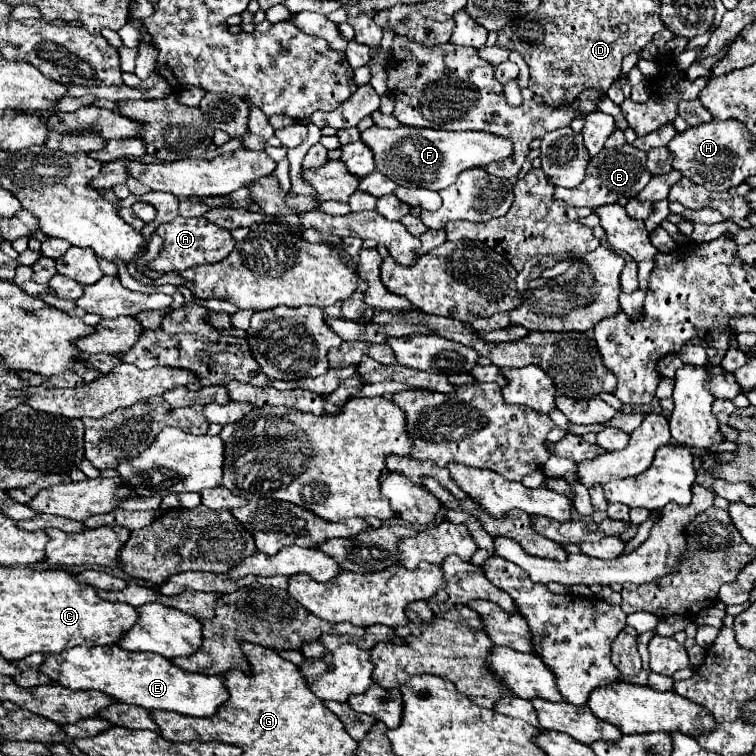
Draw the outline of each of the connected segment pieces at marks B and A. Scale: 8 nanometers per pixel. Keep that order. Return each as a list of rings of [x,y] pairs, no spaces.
[[[624,144],[620,150],[618,148],[604,148],[598,156],[594,156],[588,164],[586,178],[582,184],[576,188],[556,188],[554,196],[558,200],[564,200],[568,206],[588,206],[588,208],[598,208],[604,204],[614,204],[620,198],[634,198],[640,194],[640,190],[650,182],[652,174],[648,174],[646,166],[646,152],[638,150],[632,144]]]
[[[178,216],[172,222],[160,224],[156,228],[156,232],[164,238],[164,248],[162,248],[160,256],[154,262],[150,262],[148,266],[158,272],[184,272],[192,266],[216,264],[216,262],[224,260],[234,250],[234,244],[236,244],[230,230],[224,230],[224,228],[204,220],[202,216],[198,216],[198,218]]]

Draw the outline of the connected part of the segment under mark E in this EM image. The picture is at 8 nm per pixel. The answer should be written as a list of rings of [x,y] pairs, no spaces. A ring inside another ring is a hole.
[[[118,644],[74,646],[60,654],[48,654],[40,670],[70,690],[100,690],[114,696],[118,702],[142,706],[146,710],[172,710],[204,718],[212,716],[228,700],[228,688],[222,676],[184,672],[160,654],[128,652]]]

